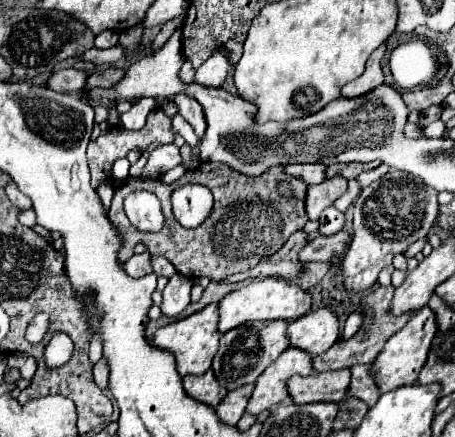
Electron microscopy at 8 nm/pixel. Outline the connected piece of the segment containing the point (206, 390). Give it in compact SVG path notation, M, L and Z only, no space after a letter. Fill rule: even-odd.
M207 370L201 376L183 376L183 388L189 396L195 396L195 400L211 406L217 406L227 396L227 388L219 386L213 370Z

